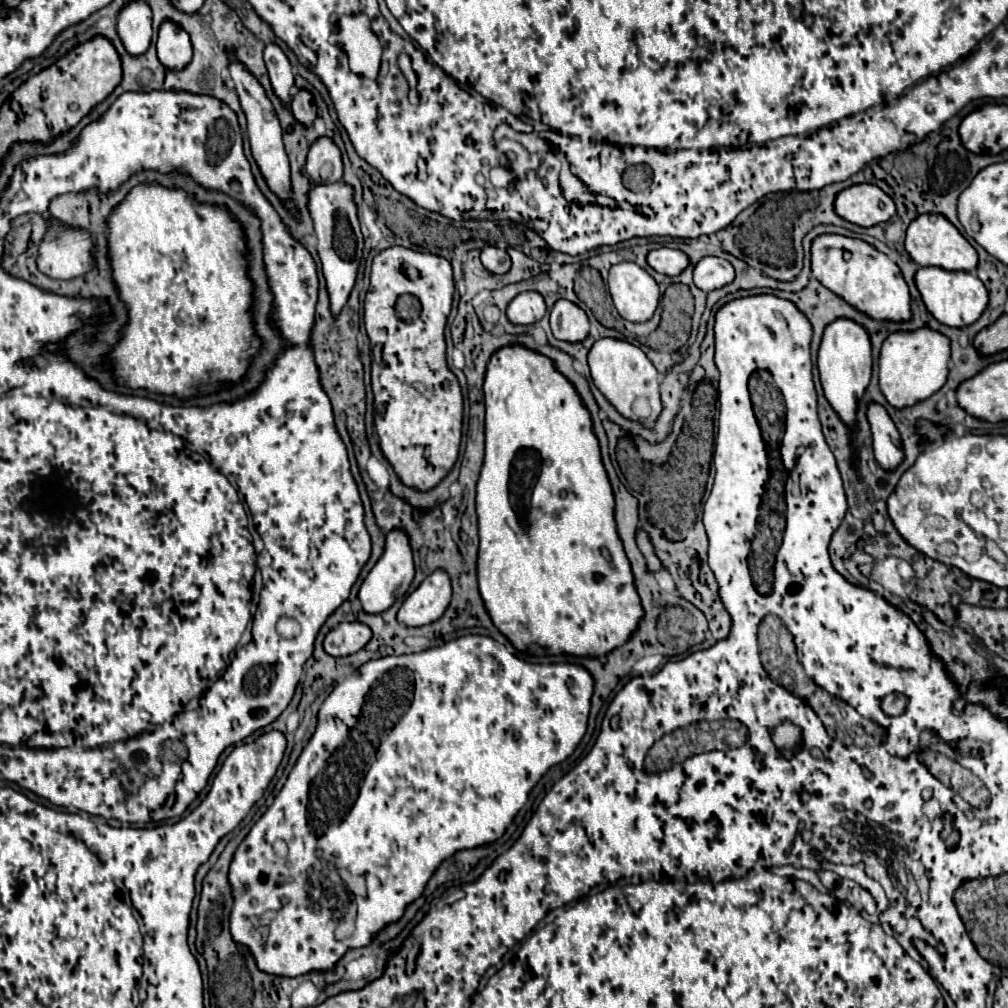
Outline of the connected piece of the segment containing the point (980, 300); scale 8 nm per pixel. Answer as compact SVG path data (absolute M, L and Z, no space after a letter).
M923 266L923 268L917 268L917 272L915 272L915 284L917 284L917 290L921 292L921 298L927 306L927 310L941 324L955 326L955 328L973 324L983 314L983 310L987 308L987 302L989 302L987 288L983 286L983 282L977 280L975 274L963 272L963 270L951 272L951 270L943 270L937 266Z

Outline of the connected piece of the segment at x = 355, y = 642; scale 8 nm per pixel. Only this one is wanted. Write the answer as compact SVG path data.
M341 622L325 636L323 648L329 656L349 656L359 652L369 640L371 640L371 632L365 624Z

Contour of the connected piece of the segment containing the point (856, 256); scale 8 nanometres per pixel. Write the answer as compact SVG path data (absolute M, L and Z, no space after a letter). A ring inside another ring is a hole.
M821 234L811 242L811 272L813 276L827 286L831 292L861 308L861 312L869 312L875 320L909 320L911 318L911 296L907 282L903 280L899 266L875 250L871 244L841 236L841 234Z

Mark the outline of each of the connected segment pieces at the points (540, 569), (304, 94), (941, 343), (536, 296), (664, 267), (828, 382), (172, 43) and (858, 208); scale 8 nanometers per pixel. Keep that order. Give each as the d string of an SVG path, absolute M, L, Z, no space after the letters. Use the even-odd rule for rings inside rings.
M521 344L503 346L493 352L487 364L483 390L485 390L487 416L485 416L485 462L483 462L483 470L481 470L479 484L477 484L477 516L479 516L477 574L479 574L479 592L485 602L485 608L493 624L497 626L497 630L503 636L507 636L509 642L519 652L527 652L531 646L541 646L541 648L547 648L551 654L571 654L577 658L581 656L601 658L609 654L611 650L623 646L631 638L631 634L637 630L643 618L643 606L637 594L631 564L623 550L623 542L617 534L615 496L613 496L613 488L611 488L611 482L607 478L607 472L601 460L601 448L599 448L599 440L593 430L591 414L585 408L575 386L555 368L553 360Z
M299 90L291 100L291 112L297 120L301 120L301 124L313 124L313 120L317 118L317 110L311 92Z
M929 326L917 330L897 330L889 334L879 356L879 382L889 404L895 408L905 408L937 392L947 380L949 356L949 338L937 330L931 330Z
M533 290L517 294L507 306L507 318L515 324L533 324L541 320L545 312L547 308L543 296Z
M663 246L663 248L651 250L647 254L647 264L651 264L651 268L657 270L659 274L677 276L683 272L683 268L689 266L689 260L681 250L673 250L673 248Z
M837 318L827 324L819 346L819 374L825 398L847 426L855 426L857 400L863 396L871 380L871 338L869 332L851 318Z
M165 20L159 28L157 54L167 68L185 68L193 56L189 34L177 22Z
M853 184L835 196L835 212L859 226L875 226L895 216L893 200L875 184Z

